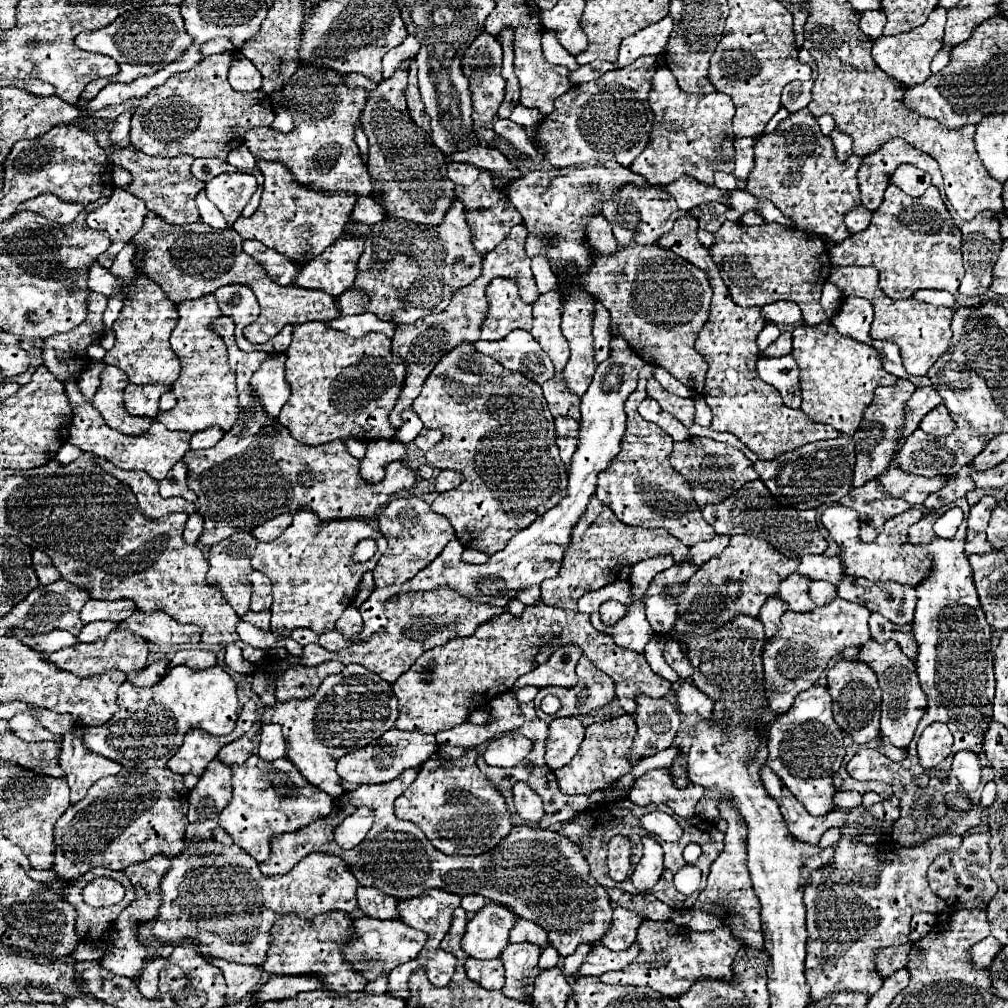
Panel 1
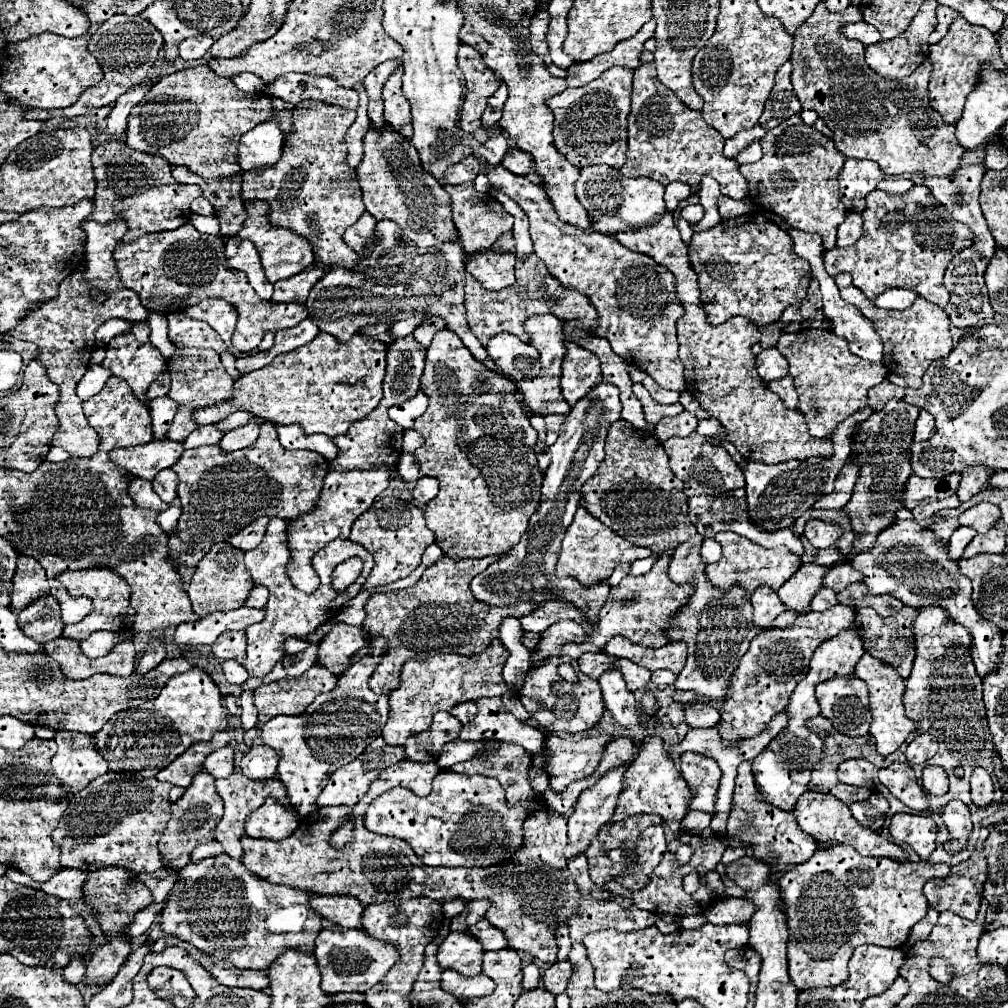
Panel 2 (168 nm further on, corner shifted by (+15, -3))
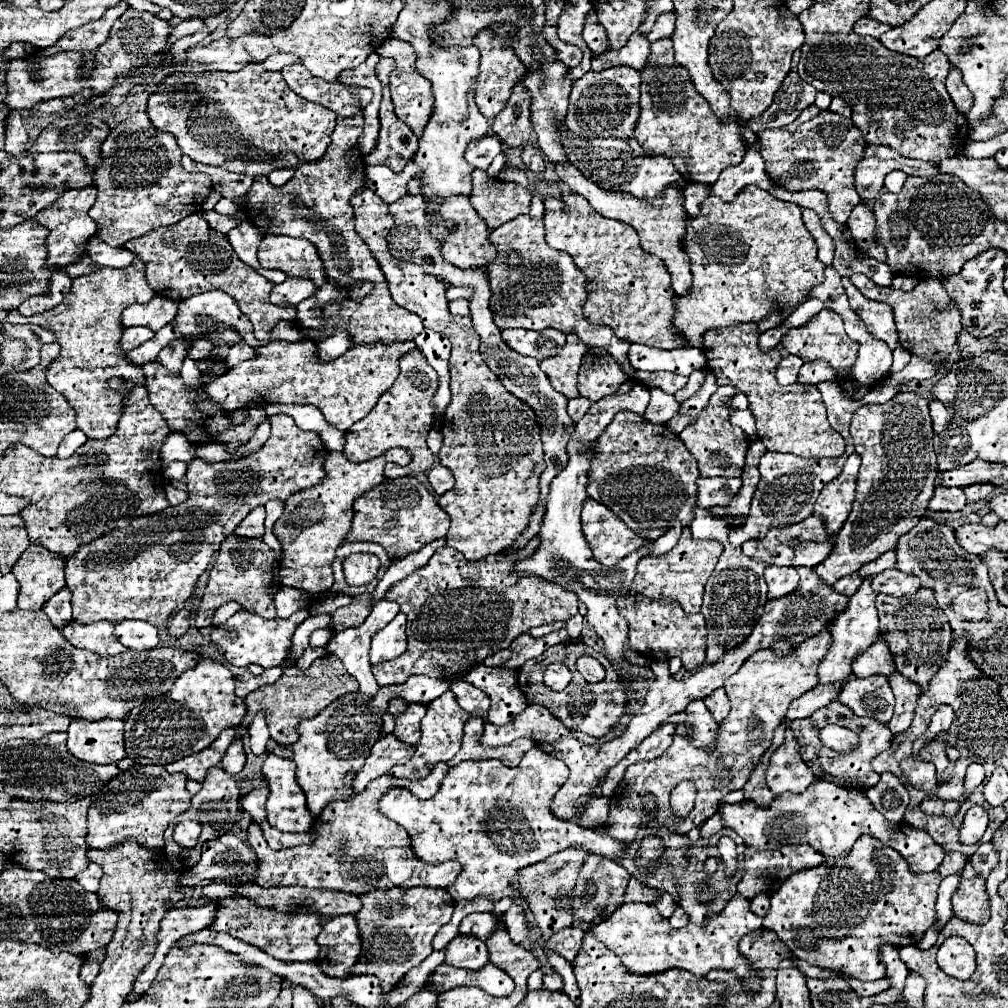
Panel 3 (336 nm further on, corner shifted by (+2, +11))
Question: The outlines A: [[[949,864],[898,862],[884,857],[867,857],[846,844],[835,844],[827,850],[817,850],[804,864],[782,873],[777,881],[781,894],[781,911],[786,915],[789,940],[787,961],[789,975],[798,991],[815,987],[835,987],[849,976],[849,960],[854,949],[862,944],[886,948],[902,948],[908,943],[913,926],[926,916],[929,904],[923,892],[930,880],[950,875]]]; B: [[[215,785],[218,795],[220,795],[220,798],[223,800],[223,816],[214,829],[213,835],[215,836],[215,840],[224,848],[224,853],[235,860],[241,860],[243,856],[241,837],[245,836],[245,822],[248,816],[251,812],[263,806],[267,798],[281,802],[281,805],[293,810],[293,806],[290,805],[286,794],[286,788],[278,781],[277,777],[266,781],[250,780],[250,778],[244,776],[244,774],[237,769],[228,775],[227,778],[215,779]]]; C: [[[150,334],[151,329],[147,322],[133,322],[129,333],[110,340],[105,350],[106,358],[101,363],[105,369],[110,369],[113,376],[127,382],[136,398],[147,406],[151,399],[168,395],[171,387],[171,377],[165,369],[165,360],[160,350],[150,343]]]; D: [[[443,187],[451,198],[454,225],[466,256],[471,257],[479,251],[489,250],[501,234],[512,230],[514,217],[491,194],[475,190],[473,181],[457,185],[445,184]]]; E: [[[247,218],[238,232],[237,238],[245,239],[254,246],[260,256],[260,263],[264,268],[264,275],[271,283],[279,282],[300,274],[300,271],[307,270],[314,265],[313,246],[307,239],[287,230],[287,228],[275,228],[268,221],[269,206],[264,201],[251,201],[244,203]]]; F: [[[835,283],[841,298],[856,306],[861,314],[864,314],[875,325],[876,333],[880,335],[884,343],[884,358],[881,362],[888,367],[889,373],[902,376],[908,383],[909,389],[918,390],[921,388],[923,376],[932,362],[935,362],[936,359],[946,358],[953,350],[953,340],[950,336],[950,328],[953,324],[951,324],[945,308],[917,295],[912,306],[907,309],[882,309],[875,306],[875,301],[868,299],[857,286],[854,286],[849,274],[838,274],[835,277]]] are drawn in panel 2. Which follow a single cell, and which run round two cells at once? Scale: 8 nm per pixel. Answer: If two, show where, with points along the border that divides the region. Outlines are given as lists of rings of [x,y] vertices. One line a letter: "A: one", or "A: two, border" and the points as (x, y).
A: one
B: one
C: two, border (164, 369), (147, 388), (146, 395), (150, 399)
D: one
E: one
F: one

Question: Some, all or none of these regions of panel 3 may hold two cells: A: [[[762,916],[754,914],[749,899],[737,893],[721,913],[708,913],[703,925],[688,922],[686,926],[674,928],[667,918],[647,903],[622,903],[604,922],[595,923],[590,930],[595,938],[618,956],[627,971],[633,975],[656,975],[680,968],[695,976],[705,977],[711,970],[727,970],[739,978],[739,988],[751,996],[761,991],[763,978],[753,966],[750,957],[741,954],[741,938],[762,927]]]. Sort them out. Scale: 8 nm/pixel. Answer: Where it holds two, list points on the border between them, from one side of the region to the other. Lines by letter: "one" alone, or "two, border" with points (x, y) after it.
A: one

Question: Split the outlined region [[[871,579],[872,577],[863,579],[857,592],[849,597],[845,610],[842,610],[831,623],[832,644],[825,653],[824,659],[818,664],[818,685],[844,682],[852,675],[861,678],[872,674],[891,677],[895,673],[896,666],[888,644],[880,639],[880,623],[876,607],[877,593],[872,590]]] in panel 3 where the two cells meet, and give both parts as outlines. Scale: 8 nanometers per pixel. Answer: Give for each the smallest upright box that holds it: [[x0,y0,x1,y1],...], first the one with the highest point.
[[818,577,880,685],[852,639,896,678]]

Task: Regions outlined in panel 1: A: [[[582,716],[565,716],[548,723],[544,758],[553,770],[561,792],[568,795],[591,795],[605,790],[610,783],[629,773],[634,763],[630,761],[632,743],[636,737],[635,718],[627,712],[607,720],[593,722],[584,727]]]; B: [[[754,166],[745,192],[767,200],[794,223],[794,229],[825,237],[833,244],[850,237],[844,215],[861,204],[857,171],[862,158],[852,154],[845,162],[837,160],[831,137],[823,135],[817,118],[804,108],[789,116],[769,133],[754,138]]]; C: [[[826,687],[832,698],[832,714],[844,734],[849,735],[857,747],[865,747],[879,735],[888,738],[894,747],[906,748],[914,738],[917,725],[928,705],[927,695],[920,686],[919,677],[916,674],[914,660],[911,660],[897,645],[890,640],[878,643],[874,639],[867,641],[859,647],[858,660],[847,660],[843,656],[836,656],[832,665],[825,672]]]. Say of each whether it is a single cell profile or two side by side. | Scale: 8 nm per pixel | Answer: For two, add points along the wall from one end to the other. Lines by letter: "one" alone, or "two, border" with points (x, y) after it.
A: two, border (586, 728), (578, 751), (569, 762), (553, 770)
B: one
C: two, border (858, 660), (864, 662), (874, 672), (881, 691), (879, 707), (880, 734)

